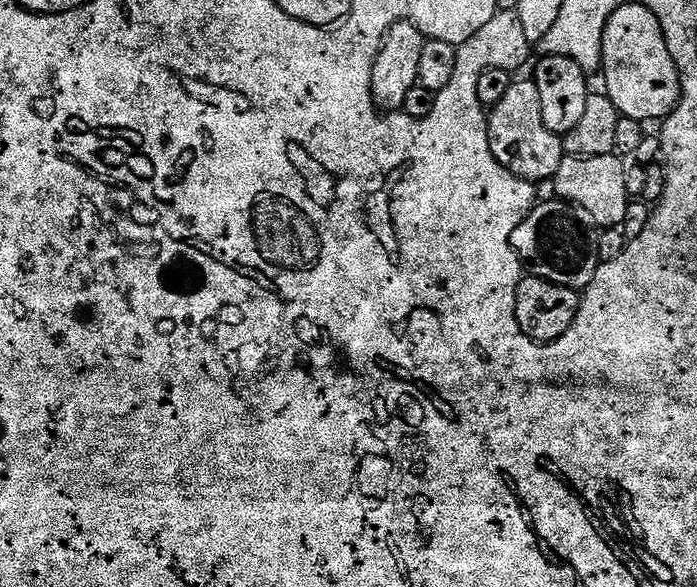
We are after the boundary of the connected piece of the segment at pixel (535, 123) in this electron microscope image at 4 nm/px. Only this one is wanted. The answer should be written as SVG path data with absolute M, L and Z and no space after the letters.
M532 78L513 79L510 90L502 98L502 102L498 102L488 112L488 133L494 158L498 158L498 162L502 162L506 170L521 176L523 180L551 181L566 155L563 139L548 130L542 120L542 101L538 86Z

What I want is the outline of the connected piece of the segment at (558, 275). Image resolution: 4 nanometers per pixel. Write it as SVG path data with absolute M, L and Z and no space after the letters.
M551 198L537 203L532 212L514 230L512 248L520 255L521 265L531 275L546 278L558 286L583 290L590 286L594 274L600 269L598 254L598 225L586 210L575 207L566 200Z

